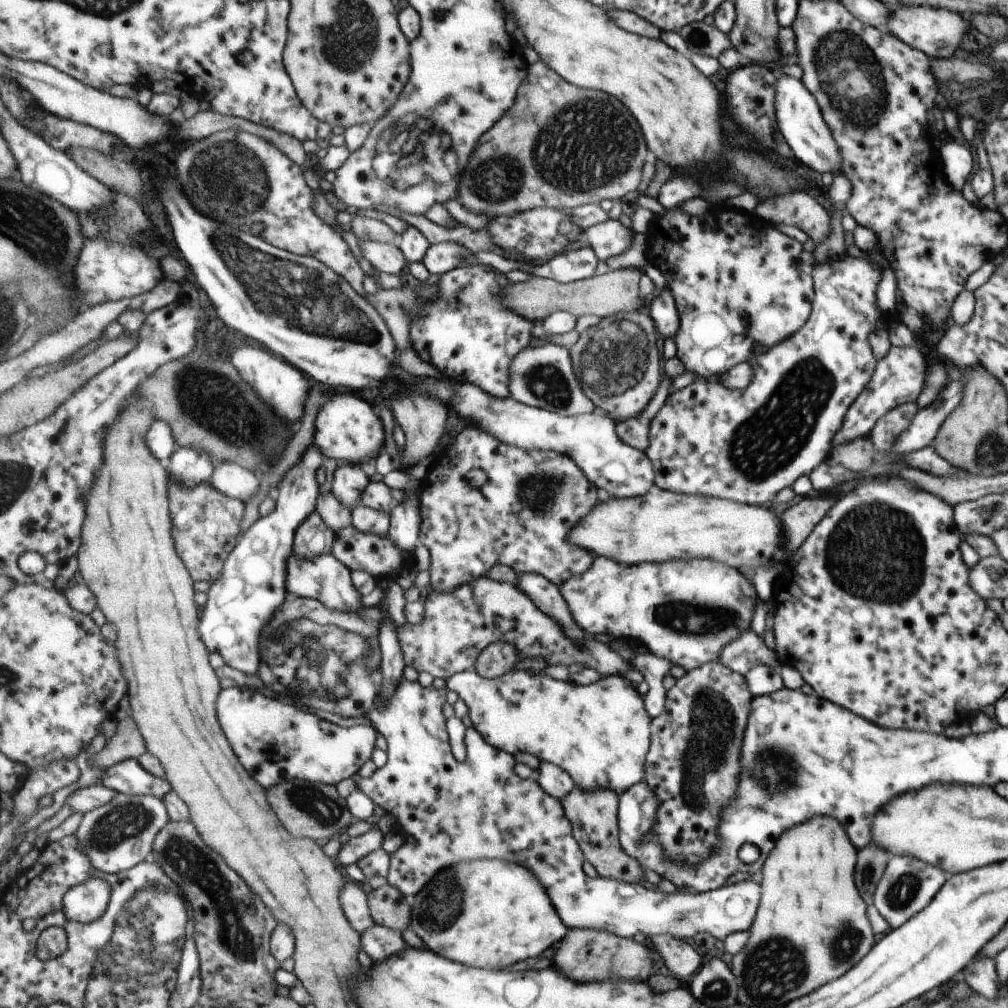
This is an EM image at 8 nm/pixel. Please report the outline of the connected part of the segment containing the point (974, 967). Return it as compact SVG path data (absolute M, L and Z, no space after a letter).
M978 954L965 969L961 970L959 978L977 995L986 999L997 998L1000 978L994 959L991 957L981 957Z

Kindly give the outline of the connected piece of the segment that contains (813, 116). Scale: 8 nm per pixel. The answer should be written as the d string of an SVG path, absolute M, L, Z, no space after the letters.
M779 74L774 90L774 107L776 114L776 130L781 133L787 146L792 150L795 160L823 174L830 172L833 176L840 174L840 149L832 137L827 123L823 119L816 99L809 94L800 80L788 75Z

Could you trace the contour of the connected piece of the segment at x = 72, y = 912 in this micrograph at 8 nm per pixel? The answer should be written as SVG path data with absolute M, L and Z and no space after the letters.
M91 877L65 893L66 917L78 923L92 923L108 910L112 899L112 886L104 878Z

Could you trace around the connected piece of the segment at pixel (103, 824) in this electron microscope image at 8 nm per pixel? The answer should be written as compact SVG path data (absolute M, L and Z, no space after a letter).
M117 792L114 799L106 805L94 808L83 815L75 836L79 839L80 849L102 872L117 874L135 868L151 858L156 836L169 824L168 807L163 799L153 795L128 795Z

